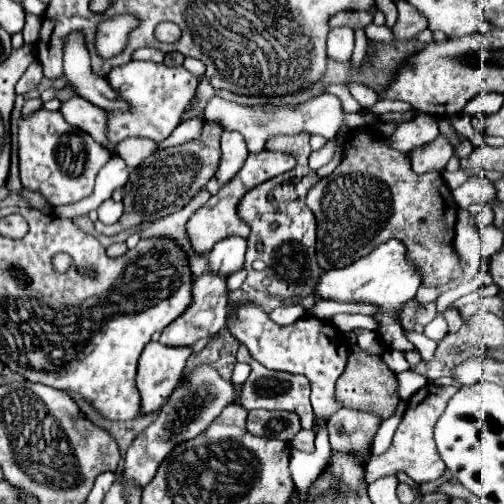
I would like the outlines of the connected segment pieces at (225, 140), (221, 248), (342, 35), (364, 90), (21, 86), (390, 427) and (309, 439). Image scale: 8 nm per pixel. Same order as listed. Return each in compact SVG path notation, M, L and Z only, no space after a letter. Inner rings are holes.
M223 132L221 136L221 166L217 170L219 184L229 182L237 170L243 166L249 152L246 142L239 132Z
M231 236L231 238L221 240L209 252L207 270L215 272L219 276L231 276L231 274L243 270L245 250L247 250L247 240L243 240L243 238Z
M333 28L327 38L327 54L335 62L349 62L355 48L355 32L351 28Z
M351 82L349 84L349 90L353 94L353 98L361 104L361 108L369 108L377 102L377 90L367 86L367 84L361 84L361 82Z
M39 61L33 62L15 86L17 94L27 94L39 86L43 78L43 68Z
M400 400L395 415L387 419L380 426L372 444L372 455L378 456L384 453L391 445L394 433L402 419L407 408L407 402Z
M301 430L301 432L297 432L297 436L295 436L295 440L291 442L291 446L297 448L297 450L313 452L313 450L315 450L315 448L313 448L313 440L315 440L315 436L313 436L311 430Z

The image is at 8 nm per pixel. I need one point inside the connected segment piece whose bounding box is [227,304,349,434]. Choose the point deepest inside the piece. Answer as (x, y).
(313, 348)

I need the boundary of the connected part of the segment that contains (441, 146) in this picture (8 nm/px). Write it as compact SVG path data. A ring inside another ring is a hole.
M437 136L425 148L415 148L411 152L411 164L417 174L429 172L429 170L443 172L443 168L451 156L453 156L451 144L447 140L443 140L443 136Z

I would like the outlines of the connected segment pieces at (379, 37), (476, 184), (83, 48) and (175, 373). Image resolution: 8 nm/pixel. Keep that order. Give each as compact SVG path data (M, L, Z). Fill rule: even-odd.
M371 23L364 30L367 38L370 40L388 44L391 43L395 38L393 31L388 29L391 28L389 28L387 25L378 26L374 23Z
M469 178L463 186L453 190L453 198L461 208L469 208L475 202L491 204L495 200L495 188L485 178Z
M73 32L67 36L63 66L65 66L65 80L69 80L69 84L77 88L77 94L83 96L85 100L93 102L95 106L107 112L127 108L127 104L123 104L119 96L115 96L107 80L91 72L91 58L83 32Z
M149 342L139 358L137 388L141 394L143 416L161 408L175 384L179 382L191 348L171 348Z

